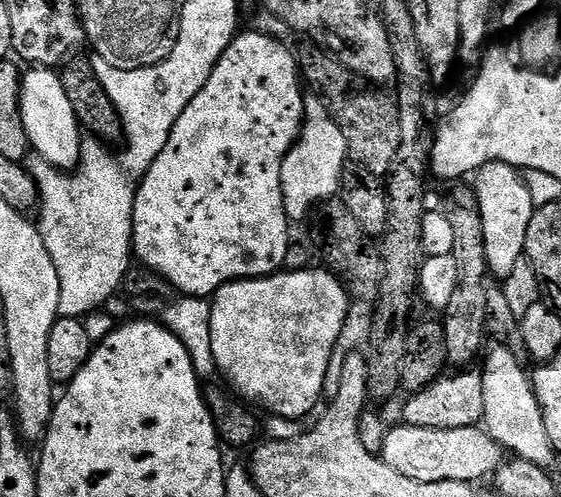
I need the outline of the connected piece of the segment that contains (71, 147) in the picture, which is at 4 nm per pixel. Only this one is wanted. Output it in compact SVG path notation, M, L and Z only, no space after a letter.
M45 67L27 70L22 77L20 105L24 117L24 129L28 133L33 154L39 159L48 161L51 167L73 168L82 152L84 131L76 113L72 113L72 104L64 93L61 74L57 70Z

